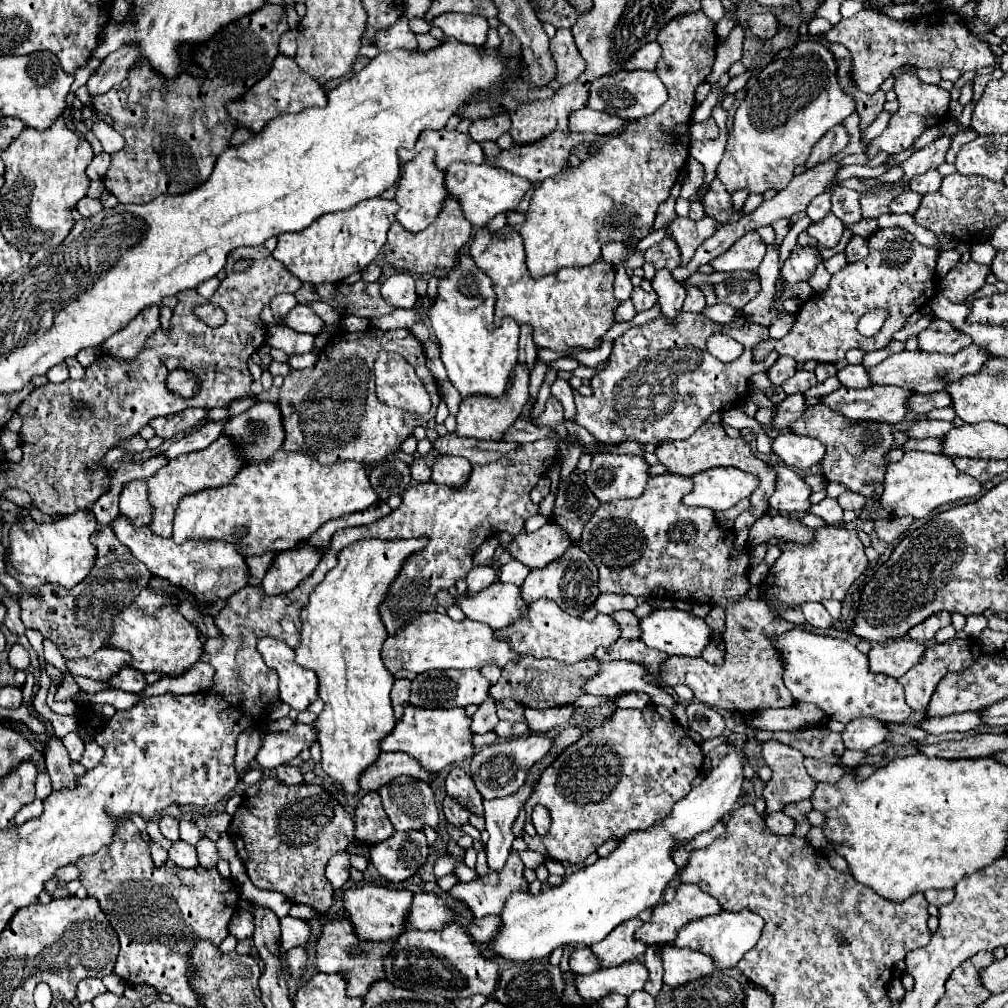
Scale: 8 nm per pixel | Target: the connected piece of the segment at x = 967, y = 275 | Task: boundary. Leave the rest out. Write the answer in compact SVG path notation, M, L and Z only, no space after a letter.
M957 262L945 278L941 278L941 292L951 302L963 302L967 296L985 286L989 274L987 264L979 262Z

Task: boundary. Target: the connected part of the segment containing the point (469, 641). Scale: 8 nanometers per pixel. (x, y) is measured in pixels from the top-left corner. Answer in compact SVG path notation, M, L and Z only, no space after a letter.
M423 612L415 616L409 624L401 626L393 636L387 636L387 640L381 646L381 658L391 674L399 670L421 674L429 670L447 670L447 668L459 668L459 670L483 668L487 664L503 668L507 662L519 660L519 654L513 652L505 640L497 640L489 626L471 620L455 622L439 612Z

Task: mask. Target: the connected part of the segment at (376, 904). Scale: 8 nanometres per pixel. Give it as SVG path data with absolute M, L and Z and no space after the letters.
M357 886L343 892L343 908L347 912L349 922L355 928L357 938L361 940L389 940L403 934L403 922L407 916L407 906L411 904L413 894L409 890L393 890L383 886Z

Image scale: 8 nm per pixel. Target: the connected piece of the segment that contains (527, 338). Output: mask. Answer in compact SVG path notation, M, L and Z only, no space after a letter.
M523 324L519 338L519 362L533 368L535 360L537 360L537 346L533 342L533 330L529 324Z

